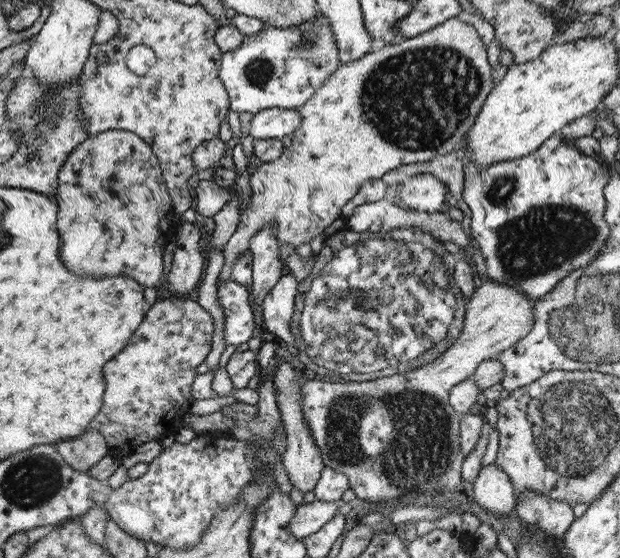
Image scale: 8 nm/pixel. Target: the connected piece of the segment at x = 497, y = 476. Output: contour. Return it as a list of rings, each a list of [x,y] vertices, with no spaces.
[[[496,463],[483,466],[473,483],[473,500],[483,510],[508,518],[514,513],[516,500],[512,483],[508,475],[499,466],[496,466]]]

